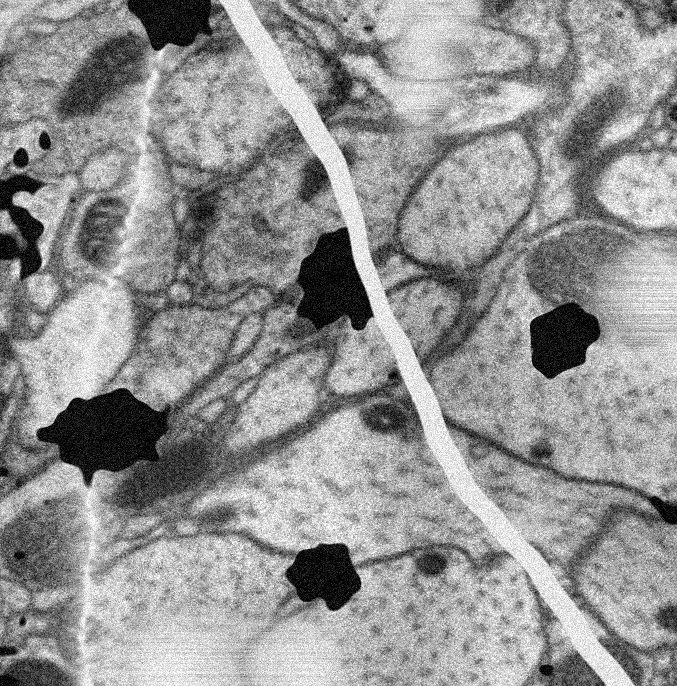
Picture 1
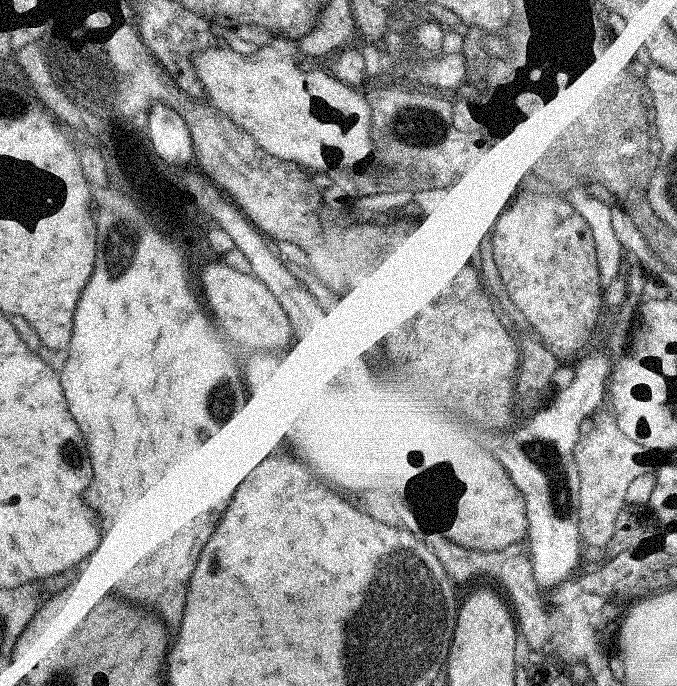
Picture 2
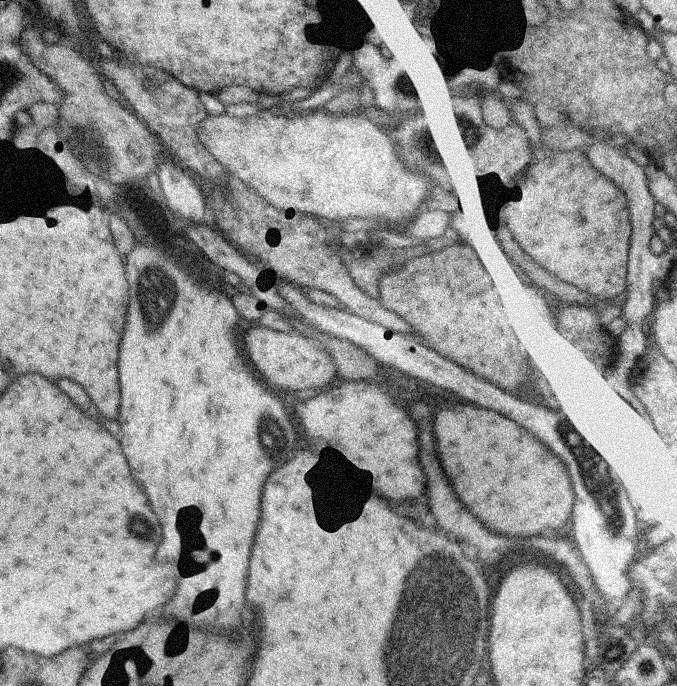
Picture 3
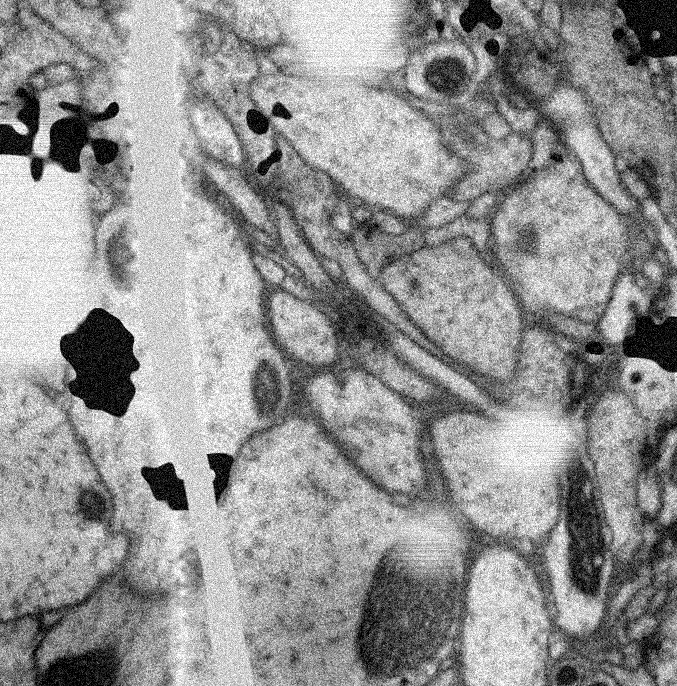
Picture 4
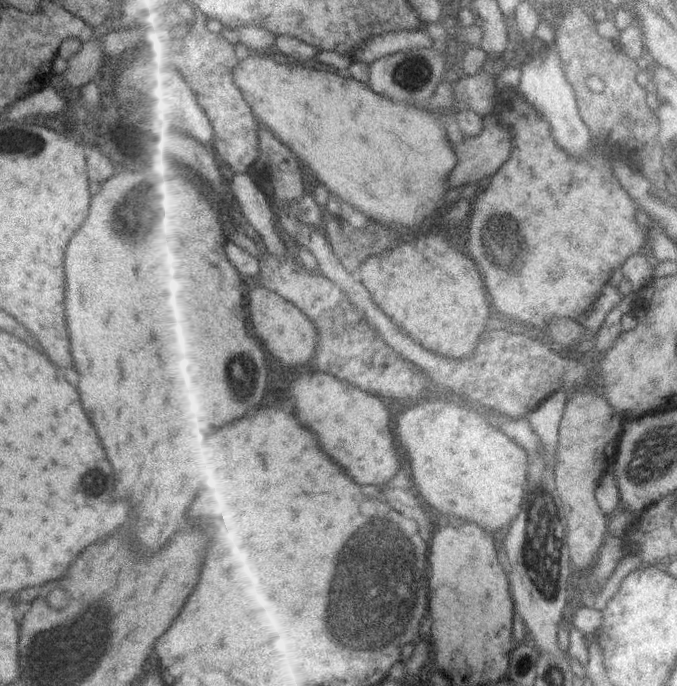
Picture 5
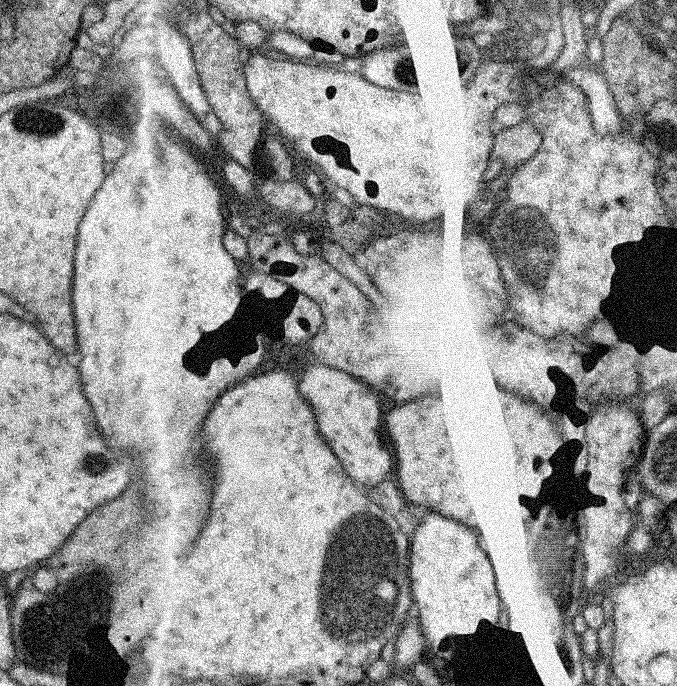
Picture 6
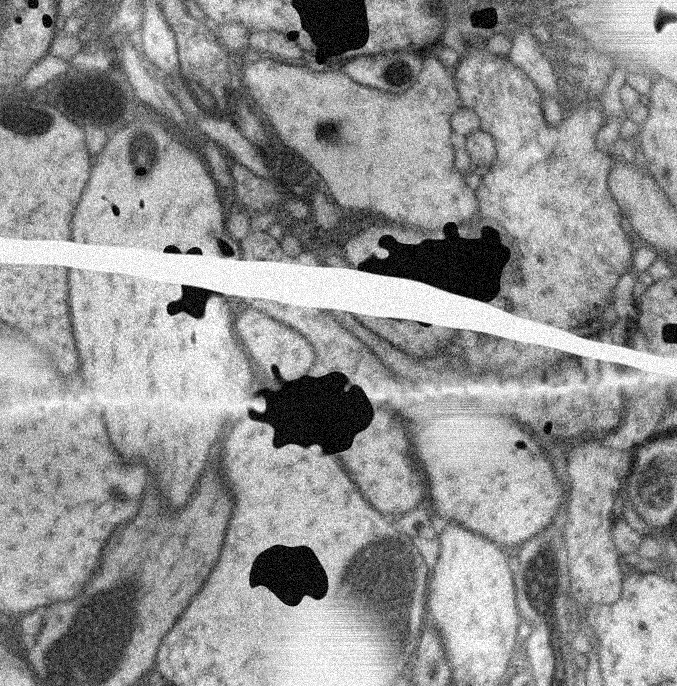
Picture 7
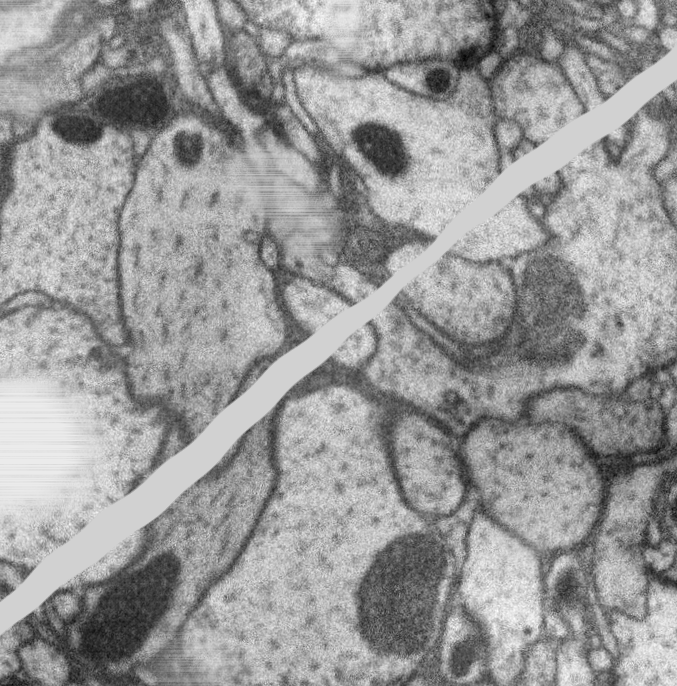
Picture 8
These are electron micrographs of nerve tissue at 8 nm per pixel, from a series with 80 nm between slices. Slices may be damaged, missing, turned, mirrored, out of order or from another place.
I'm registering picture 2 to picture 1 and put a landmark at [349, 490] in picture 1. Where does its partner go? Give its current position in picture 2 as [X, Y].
[143, 375]

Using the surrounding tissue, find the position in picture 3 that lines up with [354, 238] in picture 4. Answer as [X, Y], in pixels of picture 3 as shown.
[342, 262]

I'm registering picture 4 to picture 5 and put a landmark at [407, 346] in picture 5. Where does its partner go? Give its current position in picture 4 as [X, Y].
[441, 353]

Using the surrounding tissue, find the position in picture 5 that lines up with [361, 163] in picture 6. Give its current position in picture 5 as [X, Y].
[357, 175]

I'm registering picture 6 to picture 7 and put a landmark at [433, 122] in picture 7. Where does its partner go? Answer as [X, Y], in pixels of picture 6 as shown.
[476, 118]

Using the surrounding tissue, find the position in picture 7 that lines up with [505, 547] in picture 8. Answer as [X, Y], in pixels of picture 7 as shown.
[474, 544]

